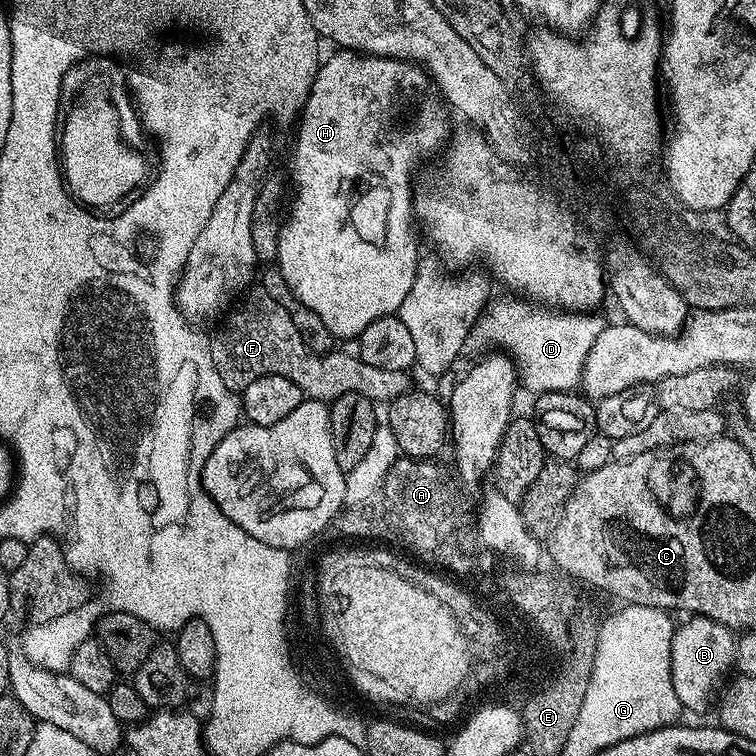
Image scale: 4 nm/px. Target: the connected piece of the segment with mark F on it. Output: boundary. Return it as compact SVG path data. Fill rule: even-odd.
M263 290L255 291L249 291L235 305L237 308L223 317L225 320L220 333L210 340L216 369L222 374L222 382L226 382L232 392L243 393L254 378L267 376L290 378L294 386L304 391L307 399L325 402L337 400L342 394L358 394L373 402L391 402L409 391L408 372L382 370L379 366L370 366L370 362L362 362L359 355L347 356L341 350L323 354L310 350L310 346L302 342L302 334L298 334L294 327L294 318L290 318L287 303L270 298L270 294Z

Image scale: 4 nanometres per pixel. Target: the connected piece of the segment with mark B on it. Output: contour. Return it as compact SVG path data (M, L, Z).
M692 616L685 620L688 621L681 628L679 625L672 634L670 674L674 694L678 694L678 702L685 713L704 712L711 704L713 707L717 703L722 685L729 679L728 671L733 671L737 637L733 629L705 616Z

